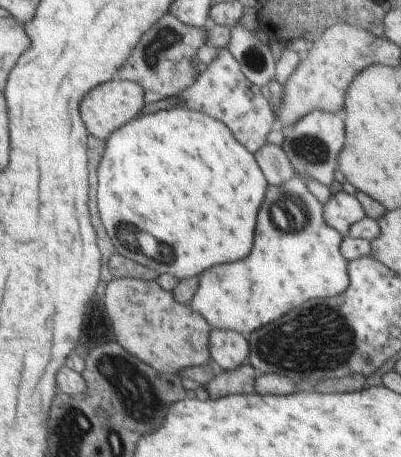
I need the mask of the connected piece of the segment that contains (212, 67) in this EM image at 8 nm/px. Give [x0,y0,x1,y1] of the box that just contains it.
[177,48,275,154]

